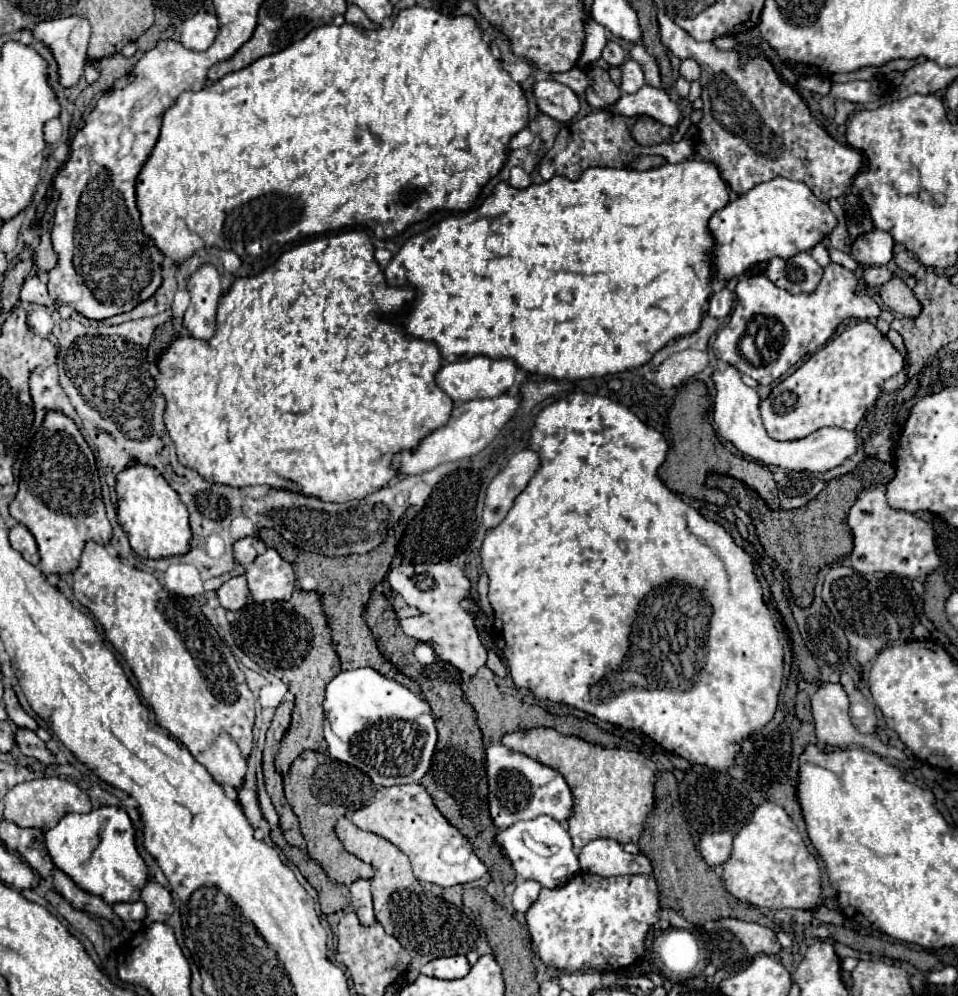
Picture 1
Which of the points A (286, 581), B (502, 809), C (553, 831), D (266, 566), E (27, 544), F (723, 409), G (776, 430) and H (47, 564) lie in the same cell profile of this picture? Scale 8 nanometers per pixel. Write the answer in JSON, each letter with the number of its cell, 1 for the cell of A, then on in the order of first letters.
{"A":1,"B":2,"C":3,"D":1,"E":4,"F":5,"G":6,"H":7}

